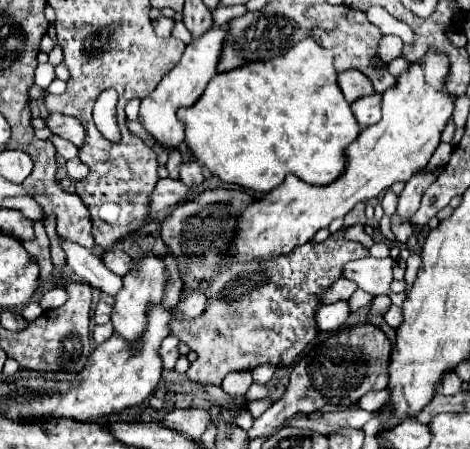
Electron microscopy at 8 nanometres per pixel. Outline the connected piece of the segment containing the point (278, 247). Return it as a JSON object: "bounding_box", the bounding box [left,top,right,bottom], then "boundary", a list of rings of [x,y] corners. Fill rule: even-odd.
{"bounding_box":[231,51,453,259],"boundary":[[[429,51],[429,55],[425,55],[421,65],[411,65],[407,73],[401,73],[397,77],[397,85],[383,93],[383,103],[381,103],[383,119],[379,123],[363,129],[359,133],[359,137],[345,149],[345,159],[347,159],[345,171],[329,185],[309,185],[309,183],[301,181],[299,177],[289,175],[289,179],[285,179],[285,183],[281,187],[273,189],[263,199],[257,199],[253,205],[249,205],[243,211],[231,251],[235,255],[239,255],[241,259],[271,259],[277,255],[285,255],[285,253],[293,251],[297,245],[311,241],[319,229],[329,227],[329,223],[333,219],[343,217],[347,211],[351,211],[355,207],[355,203],[373,199],[381,191],[389,189],[395,181],[407,181],[415,171],[427,167],[433,151],[437,149],[437,145],[441,141],[439,135],[453,113],[453,95],[449,95],[443,89],[447,71],[449,71],[449,65],[447,65],[445,55],[441,55],[439,51]]]}

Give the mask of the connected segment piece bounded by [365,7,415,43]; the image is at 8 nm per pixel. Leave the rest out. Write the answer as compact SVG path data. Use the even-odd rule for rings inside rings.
M369 7L367 17L381 29L383 35L397 35L401 37L405 43L413 43L415 35L413 29L409 25L405 25L403 21L397 21L393 15L389 15L383 7Z

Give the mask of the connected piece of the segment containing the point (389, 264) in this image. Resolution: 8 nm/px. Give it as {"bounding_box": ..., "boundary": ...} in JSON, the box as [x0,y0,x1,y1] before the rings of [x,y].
{"bounding_box":[343,257,406,306],"boundary":[[[365,257],[359,261],[347,263],[343,275],[353,279],[363,291],[371,295],[385,293],[391,298],[393,304],[403,306],[406,294],[395,294],[390,290],[390,283],[393,281],[393,259],[391,257],[385,257],[385,259]]]}

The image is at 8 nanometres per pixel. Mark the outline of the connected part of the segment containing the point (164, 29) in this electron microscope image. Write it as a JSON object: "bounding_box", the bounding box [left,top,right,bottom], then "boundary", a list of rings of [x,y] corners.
{"bounding_box":[154,17,175,38],"boundary":[[[159,17],[154,20],[155,32],[162,38],[171,36],[175,21],[172,18]]]}

